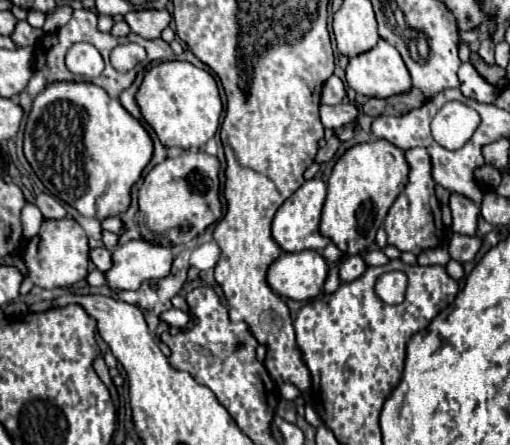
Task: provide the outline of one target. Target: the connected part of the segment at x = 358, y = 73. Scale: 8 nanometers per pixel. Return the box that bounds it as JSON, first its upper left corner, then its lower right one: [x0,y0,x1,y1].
[346,40,412,98]

